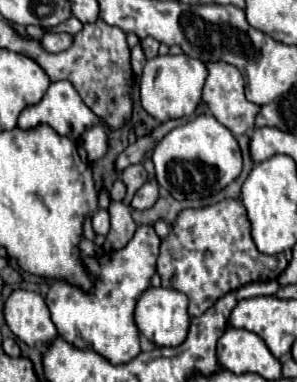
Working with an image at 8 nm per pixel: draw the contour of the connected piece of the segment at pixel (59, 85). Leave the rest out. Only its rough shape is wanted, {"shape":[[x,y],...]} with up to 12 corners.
{"shape":[[67,80],[21,112],[23,130],[49,124],[77,140],[99,124]]}

